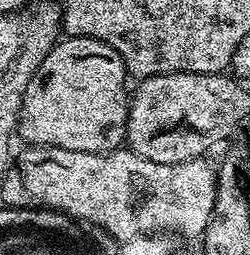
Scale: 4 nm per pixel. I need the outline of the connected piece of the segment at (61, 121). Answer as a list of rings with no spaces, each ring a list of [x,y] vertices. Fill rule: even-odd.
[[[61,37],[46,60],[42,60],[38,72],[34,72],[30,84],[26,84],[18,123],[19,137],[24,137],[28,146],[57,146],[70,148],[74,152],[102,154],[123,147],[130,101],[128,82],[128,69],[114,48],[96,38]]]

